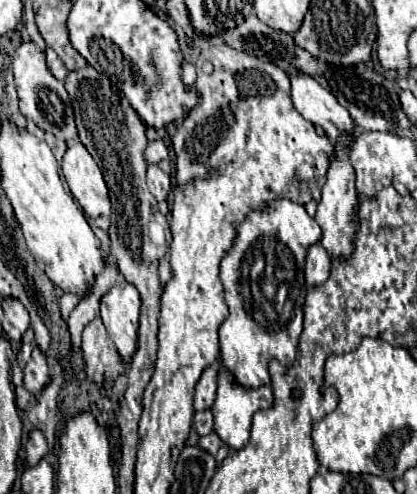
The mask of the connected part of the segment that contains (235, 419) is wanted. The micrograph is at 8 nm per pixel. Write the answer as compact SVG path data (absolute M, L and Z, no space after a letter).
M221 367L219 369L219 387L217 387L217 399L213 405L213 417L215 417L215 431L227 443L231 449L243 449L249 443L249 429L251 429L251 417L253 413L261 409L273 407L273 389L269 385L259 389L245 389L233 381L233 377Z

